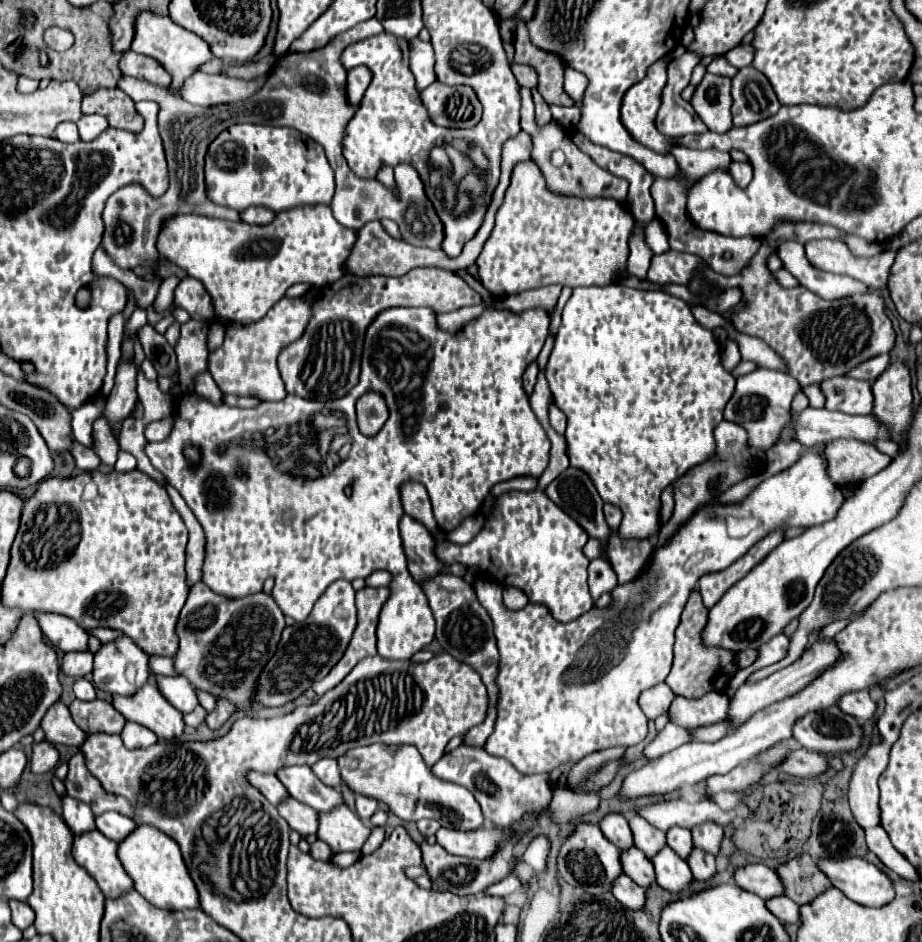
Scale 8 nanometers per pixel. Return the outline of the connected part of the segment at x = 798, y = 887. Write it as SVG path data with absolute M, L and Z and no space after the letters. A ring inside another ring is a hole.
M801 855L783 863L775 869L785 887L785 897L793 899L797 905L809 903L813 897L831 887L829 879L817 869L809 855Z

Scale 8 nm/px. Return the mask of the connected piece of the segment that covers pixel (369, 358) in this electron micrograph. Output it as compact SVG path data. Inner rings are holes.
M411 307L407 313L399 313L399 317L397 313L387 313L387 319L381 323L385 323L389 329L379 331L379 337L377 331L375 335L369 331L363 349L359 383L343 399L323 403L323 409L341 413L345 417L347 433L351 437L351 451L345 459L335 457L335 453L329 453L325 457L307 457L307 453L305 457L299 455L299 451L303 453L303 445L309 443L303 441L303 433L295 423L311 423L311 433L317 433L317 439L325 427L329 431L329 427L335 425L325 423L329 417L321 413L321 403L307 401L297 395L287 395L277 403L263 401L257 407L239 409L229 405L215 405L197 393L181 393L175 399L173 429L169 437L159 443L147 443L145 453L151 459L153 467L165 475L167 483L181 493L205 531L207 543L201 581L209 589L225 597L243 597L261 591L263 581L267 577L275 577L273 599L281 611L295 621L305 621L315 601L333 581L353 581L357 577L365 579L373 571L385 569L393 575L393 581L389 585L391 597L379 614L377 651L387 659L411 659L417 651L433 641L435 619L427 605L425 593L419 585L415 585L413 577L407 571L407 559L401 549L403 545L397 527L403 515L399 503L399 485L403 481L423 483L429 493L439 529L453 531L465 517L475 515L481 509L483 499L489 495L489 489L493 485L514 477L541 477L549 463L551 445L529 407L529 399L523 391L523 371L537 359L547 339L549 317L547 313L541 313L541 309L531 309L531 313L485 309L481 317L469 321L459 333L451 335L443 333L437 327L433 309ZM387 369L407 369L407 373L403 373L403 377L391 377ZM365 391L381 393L389 407L389 419L383 425L383 431L379 431L375 437L361 435L355 421L355 401ZM269 429L273 435L267 435L265 439L265 433ZM267 441L273 443L277 455L269 453L271 449L267 447ZM185 445L197 445L201 449L203 461L199 465L185 461L181 453ZM345 487L351 487L349 497L345 495Z

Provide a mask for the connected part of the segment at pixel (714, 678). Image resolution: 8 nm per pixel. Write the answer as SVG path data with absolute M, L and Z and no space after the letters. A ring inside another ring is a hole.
M695 591L695 593L691 593L691 597L687 601L687 605L683 609L683 615L681 615L681 623L675 631L673 669L665 679L665 683L671 687L671 691L675 695L681 695L681 697L687 697L687 699L701 697L701 695L705 695L713 689L723 689L733 679L733 675L737 673L737 667L733 663L735 653L725 651L725 649L703 647L701 631L703 631L705 623L707 623L707 607L703 605L699 591Z

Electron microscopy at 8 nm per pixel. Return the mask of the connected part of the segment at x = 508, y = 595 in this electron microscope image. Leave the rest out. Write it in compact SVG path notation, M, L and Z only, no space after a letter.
M505 587L503 589L503 605L511 611L517 611L517 609L523 609L527 605L527 597L523 591L519 589L513 589L513 587Z

